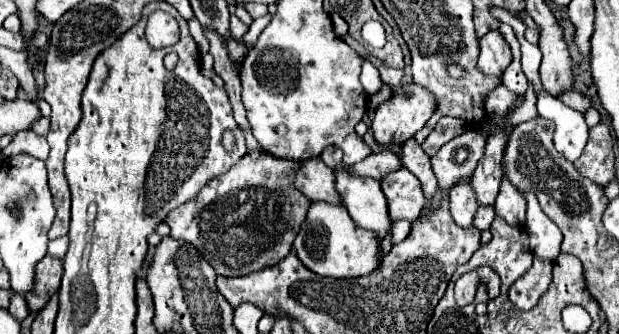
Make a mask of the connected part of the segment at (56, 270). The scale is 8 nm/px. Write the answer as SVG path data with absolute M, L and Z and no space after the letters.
M47 254L37 264L37 276L35 276L37 282L35 282L35 288L33 288L33 292L29 292L25 296L31 312L41 310L49 302L49 298L59 290L61 276L63 276L63 260L61 258L53 258L53 256Z

